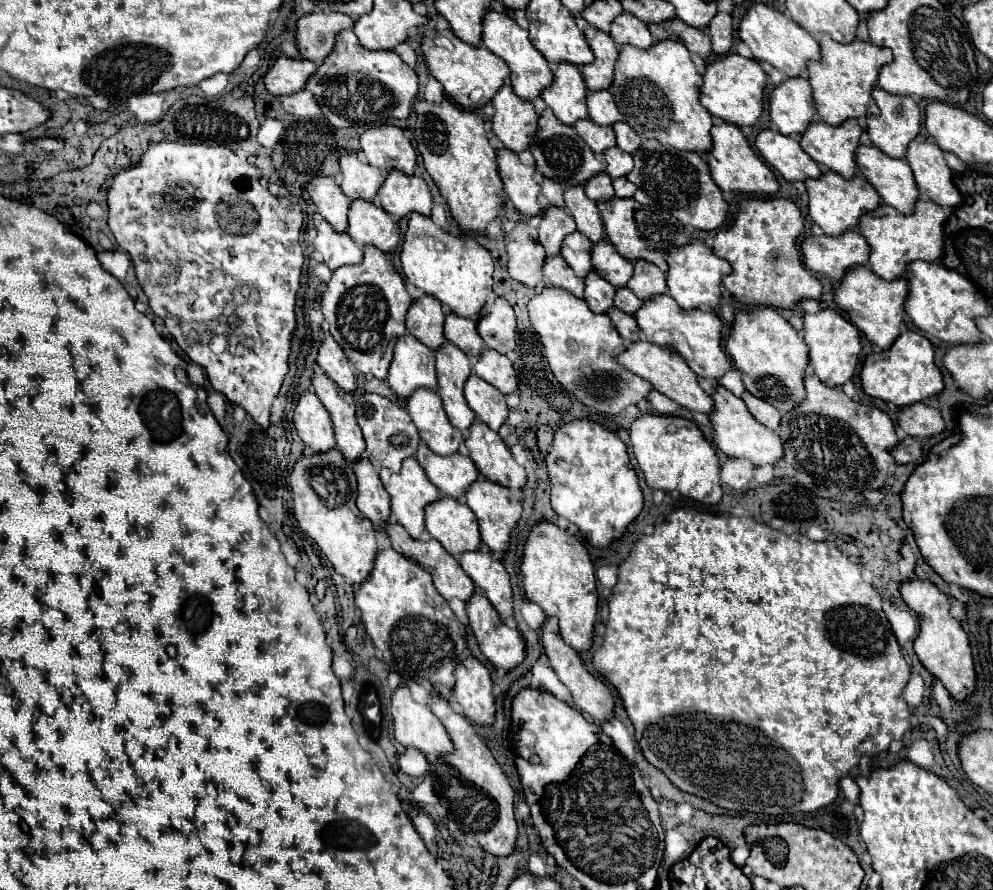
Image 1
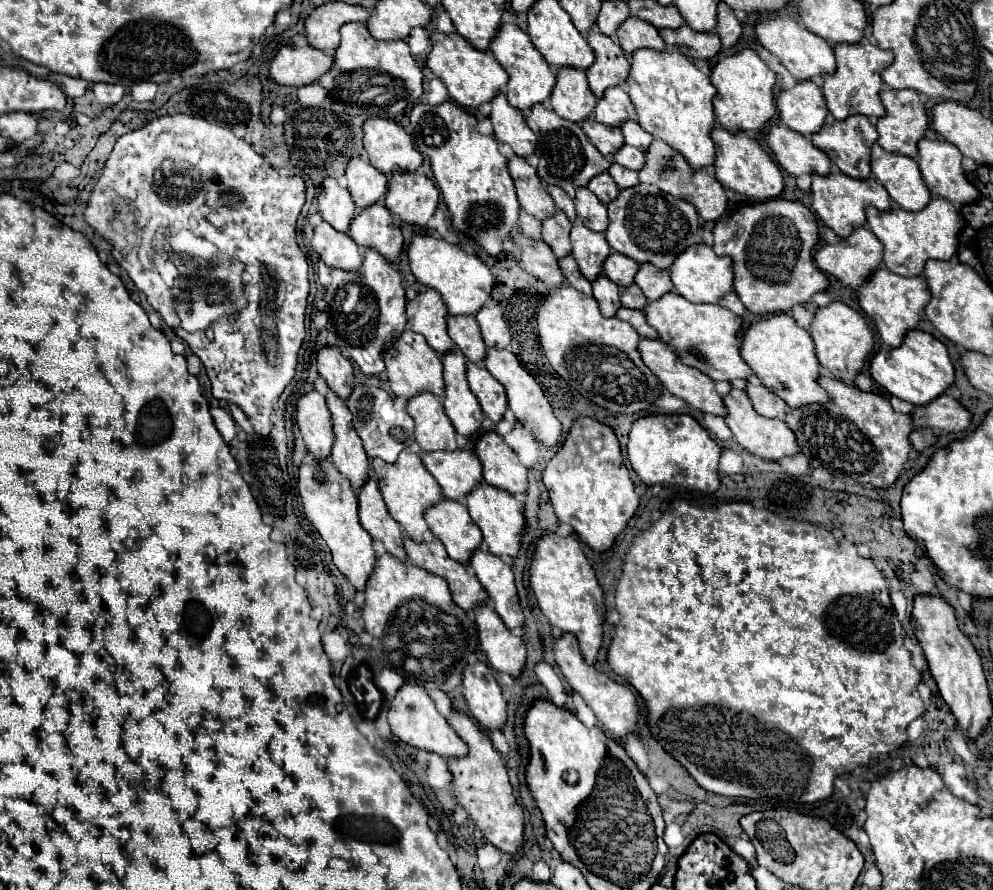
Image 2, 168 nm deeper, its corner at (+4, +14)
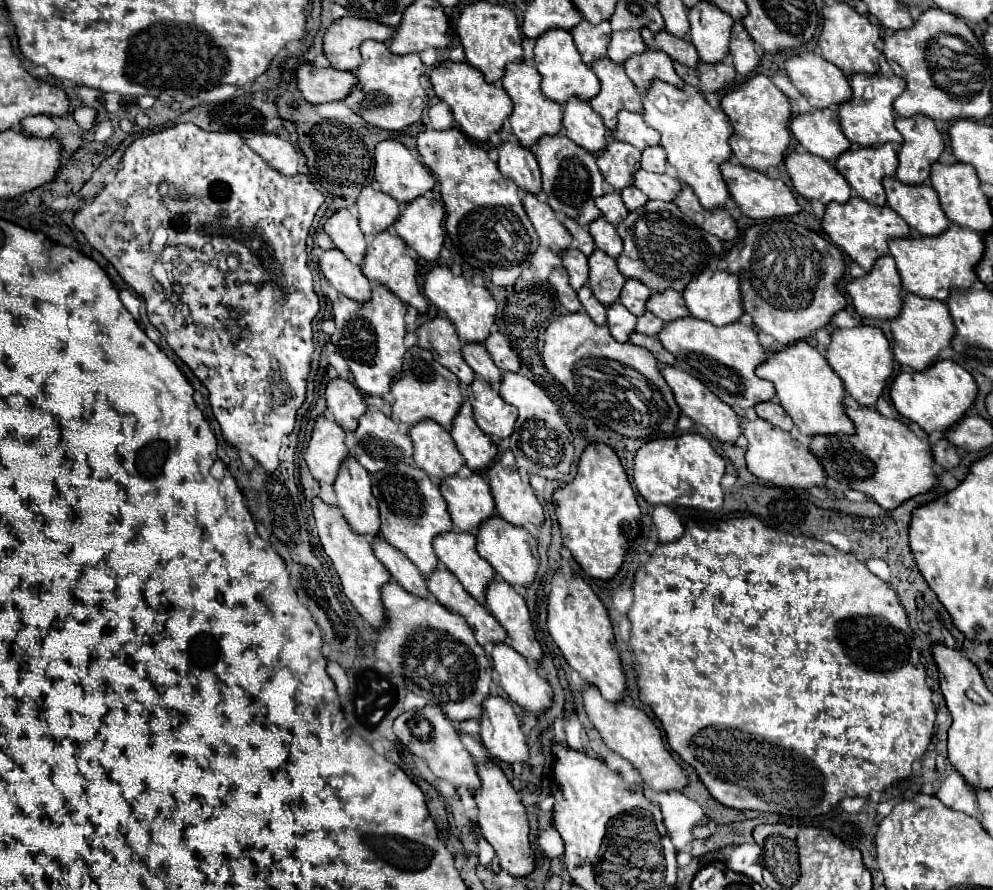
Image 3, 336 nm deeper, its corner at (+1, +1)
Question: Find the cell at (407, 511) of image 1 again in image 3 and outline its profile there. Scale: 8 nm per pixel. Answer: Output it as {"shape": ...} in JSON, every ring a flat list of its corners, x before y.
{"shape":[[399,463,375,473,373,493,379,503,381,537,385,537,387,543,403,551,417,565,421,575,427,577,437,567,437,555,433,553,433,547,431,547,433,537,453,529,445,499,439,493,439,485,431,481,431,477,423,473,423,469,415,465]]}

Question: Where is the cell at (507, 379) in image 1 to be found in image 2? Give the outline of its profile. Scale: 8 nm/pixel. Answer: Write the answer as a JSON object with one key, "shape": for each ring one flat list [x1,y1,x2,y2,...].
{"shape":[[488,350,488,356,484,360,484,366,486,370,506,388,506,396,508,396,508,406,510,410,514,412,516,420,520,424,524,424,528,428,528,432,544,446,544,448,554,448,560,444,560,438,562,438,562,424,560,420,554,416,552,412,552,406,548,402,548,398,544,396,540,384,520,366,520,362,516,360,516,356,508,350]]}

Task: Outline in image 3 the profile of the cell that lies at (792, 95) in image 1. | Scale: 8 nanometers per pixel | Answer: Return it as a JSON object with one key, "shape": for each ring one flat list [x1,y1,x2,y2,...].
{"shape":[[813,109,793,117,789,125,793,137,811,153,827,161,835,161,851,147,839,127,839,117,833,109]]}

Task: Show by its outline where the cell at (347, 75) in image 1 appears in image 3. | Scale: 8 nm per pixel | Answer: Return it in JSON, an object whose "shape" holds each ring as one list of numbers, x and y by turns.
{"shape":[[371,39,363,41,359,51,363,57,363,63,355,71,359,83,341,101,347,107,351,107,365,123,369,123,373,127,401,131,403,127,419,121,419,117,429,101,425,89,419,83,419,77,425,71,425,65,421,63,419,55,407,55,407,57,393,55,385,43,371,41]]}

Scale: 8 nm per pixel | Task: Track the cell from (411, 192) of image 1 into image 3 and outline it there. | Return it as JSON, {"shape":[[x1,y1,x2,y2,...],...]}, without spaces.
{"shape":[[421,195,405,205,393,229,409,247,417,251,419,257,435,261,445,239,443,217,443,207,435,199]]}

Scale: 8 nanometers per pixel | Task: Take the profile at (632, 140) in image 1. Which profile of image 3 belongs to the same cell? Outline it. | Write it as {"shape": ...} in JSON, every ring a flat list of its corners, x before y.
{"shape":[[659,145,643,149,641,167,647,169,647,171,653,171,653,173,665,173,667,157,663,157,663,149,659,149]]}

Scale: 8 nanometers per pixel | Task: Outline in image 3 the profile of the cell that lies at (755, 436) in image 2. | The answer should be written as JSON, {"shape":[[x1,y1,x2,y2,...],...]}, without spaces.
{"shape":[[743,417,743,435,749,441,749,447,745,451,745,461,747,469,761,481,773,483,773,485,783,485,783,487,799,487,799,489,809,489,809,487,821,487,825,483,825,471,819,467,819,461,809,453,809,447,803,441,793,439,787,431,775,429,771,423,763,421,757,417,755,421]]}

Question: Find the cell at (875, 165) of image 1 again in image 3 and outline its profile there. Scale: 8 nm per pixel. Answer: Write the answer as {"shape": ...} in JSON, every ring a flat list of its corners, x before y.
{"shape":[[885,177,883,187,887,193,887,205,919,235,937,235,947,229,949,219,931,185,905,185,895,177]]}

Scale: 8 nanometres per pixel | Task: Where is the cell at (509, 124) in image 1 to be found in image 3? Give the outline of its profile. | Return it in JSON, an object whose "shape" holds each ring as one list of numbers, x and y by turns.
{"shape":[[501,129,499,135,503,139,503,143,497,147,499,151,497,165,501,173,513,179,523,191,539,193,541,191,541,171,539,171,533,151,519,145,519,139,505,129]]}

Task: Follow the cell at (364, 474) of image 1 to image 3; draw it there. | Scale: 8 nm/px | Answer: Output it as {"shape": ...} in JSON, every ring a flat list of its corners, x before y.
{"shape":[[373,537,371,541,373,545,373,553,375,557,387,567,387,571,391,573,391,577,409,593,419,595,419,597,427,597,429,591,425,587,425,579,419,573,419,569,415,569,415,565,411,565,411,561,393,545,389,545,387,541,383,541,383,537]]}

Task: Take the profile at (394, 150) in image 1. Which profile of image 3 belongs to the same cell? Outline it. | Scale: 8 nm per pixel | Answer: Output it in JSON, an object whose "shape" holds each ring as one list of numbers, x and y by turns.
{"shape":[[395,139,375,145,375,179,381,191,399,203,413,201,435,185,429,169]]}

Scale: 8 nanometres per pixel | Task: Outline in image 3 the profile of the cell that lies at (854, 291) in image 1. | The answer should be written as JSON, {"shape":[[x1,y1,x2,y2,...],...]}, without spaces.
{"shape":[[907,295,903,299,903,307,899,317,889,319,891,335,893,335,893,355,895,359,913,371,927,369,935,359,941,347,949,347,953,337,953,325,949,317,949,309,943,301,923,299,917,295]]}

